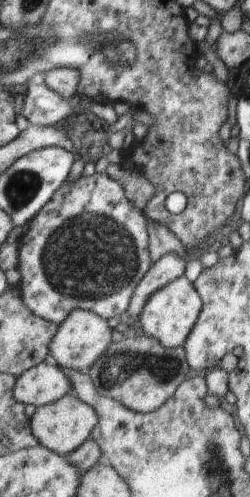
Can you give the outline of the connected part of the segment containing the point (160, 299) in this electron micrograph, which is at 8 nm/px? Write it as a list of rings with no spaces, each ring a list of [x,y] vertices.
[[[181,275],[169,284],[162,286],[160,290],[156,290],[146,300],[137,321],[140,322],[140,328],[145,336],[153,337],[160,345],[172,349],[183,346],[200,310],[201,301],[196,290],[192,287],[192,281],[189,281],[188,277]]]

